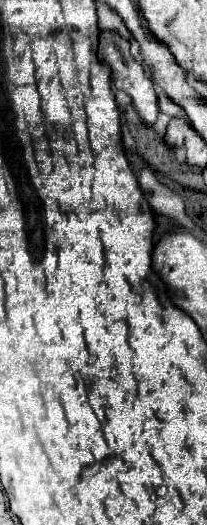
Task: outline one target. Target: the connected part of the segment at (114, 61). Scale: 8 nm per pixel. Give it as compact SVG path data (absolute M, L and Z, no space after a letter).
M101 32L101 60L107 62L113 70L113 84L119 90L125 90L141 122L153 126L159 114L159 102L153 88L153 82L145 78L143 68L129 54L129 40L121 38L117 32Z

